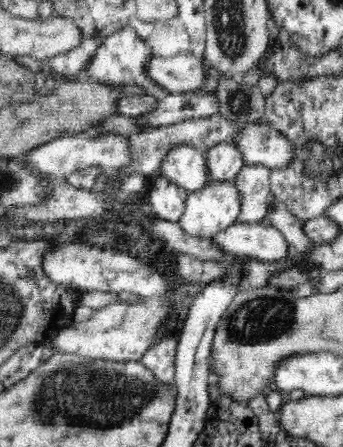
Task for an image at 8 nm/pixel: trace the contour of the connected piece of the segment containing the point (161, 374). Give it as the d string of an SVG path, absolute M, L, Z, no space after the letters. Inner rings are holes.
M165 335L141 358L141 364L152 371L152 375L167 388L175 388L175 355L177 341Z

